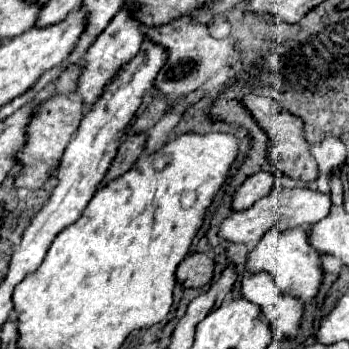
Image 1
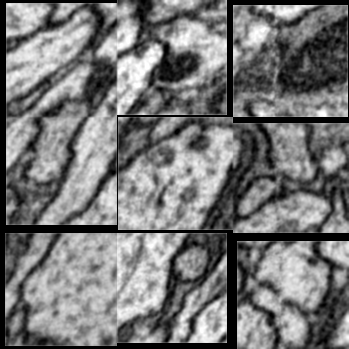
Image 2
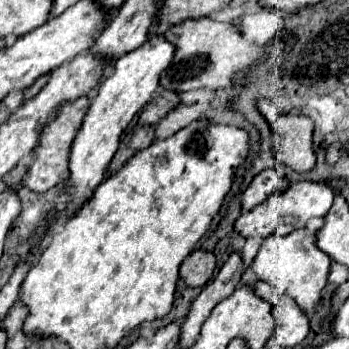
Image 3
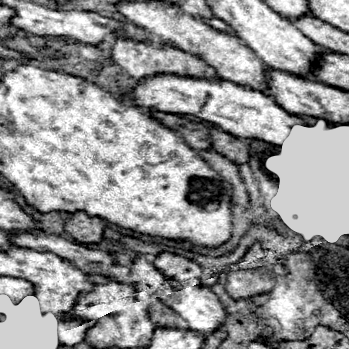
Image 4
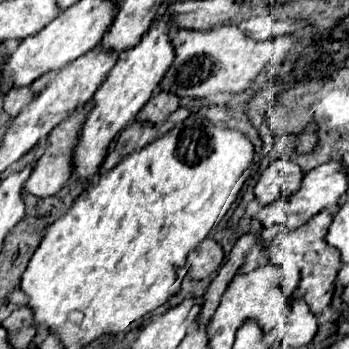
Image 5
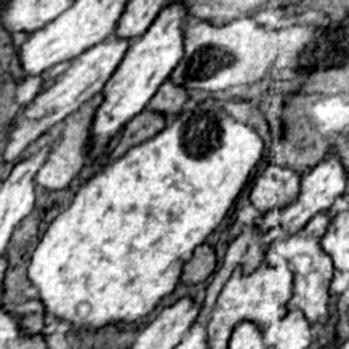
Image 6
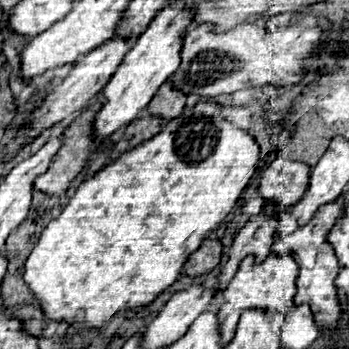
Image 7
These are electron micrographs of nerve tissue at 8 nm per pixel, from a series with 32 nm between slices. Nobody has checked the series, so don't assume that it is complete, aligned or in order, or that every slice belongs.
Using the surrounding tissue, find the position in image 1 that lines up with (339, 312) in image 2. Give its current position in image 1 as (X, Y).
(335, 304)

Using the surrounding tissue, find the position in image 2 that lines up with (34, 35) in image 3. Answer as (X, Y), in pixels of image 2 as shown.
(39, 38)

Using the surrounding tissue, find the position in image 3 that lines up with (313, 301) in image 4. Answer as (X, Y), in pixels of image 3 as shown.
(336, 87)

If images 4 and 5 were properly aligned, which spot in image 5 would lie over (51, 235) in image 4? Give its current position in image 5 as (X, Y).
(203, 295)

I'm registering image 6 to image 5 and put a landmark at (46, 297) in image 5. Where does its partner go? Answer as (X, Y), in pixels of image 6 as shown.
(52, 291)

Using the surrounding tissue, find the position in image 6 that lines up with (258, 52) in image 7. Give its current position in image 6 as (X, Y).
(264, 45)

